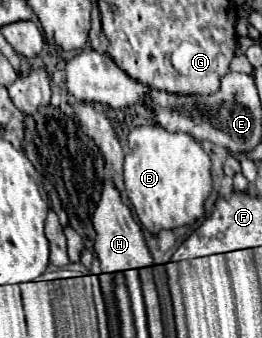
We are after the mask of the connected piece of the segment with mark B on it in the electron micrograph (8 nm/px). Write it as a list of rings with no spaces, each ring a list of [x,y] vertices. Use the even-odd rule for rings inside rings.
[[[160,125],[136,127],[134,131],[130,131],[128,143],[130,153],[126,155],[124,163],[124,181],[128,197],[136,207],[142,225],[156,235],[160,229],[174,229],[200,219],[204,215],[204,201],[212,191],[212,163],[208,153],[200,147],[200,143],[194,141],[188,133],[170,133]]]

